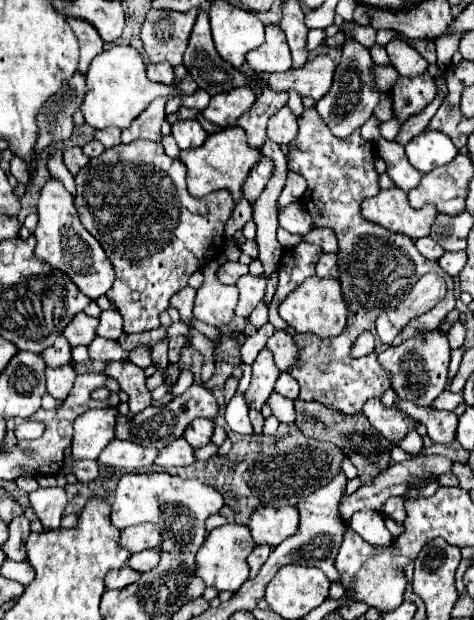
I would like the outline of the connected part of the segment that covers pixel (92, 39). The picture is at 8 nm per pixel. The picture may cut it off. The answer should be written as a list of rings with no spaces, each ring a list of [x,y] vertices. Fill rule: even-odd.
[[[65,16],[65,19],[70,22],[70,27],[72,27],[80,44],[78,72],[80,72],[82,76],[86,76],[86,72],[88,72],[88,64],[92,62],[94,56],[98,56],[98,54],[102,52],[104,42],[100,40],[98,32],[94,32],[94,28],[88,30],[88,24],[86,24],[86,22],[82,22],[82,20],[74,20],[74,18],[67,16]]]

